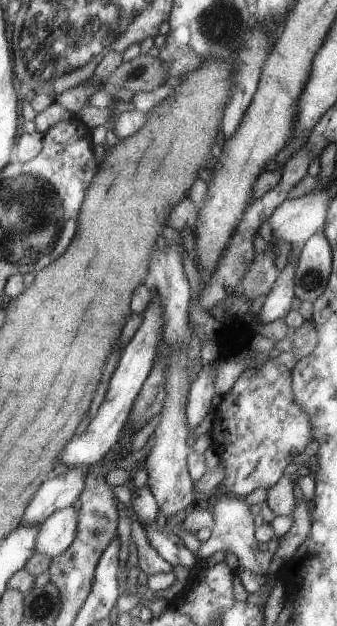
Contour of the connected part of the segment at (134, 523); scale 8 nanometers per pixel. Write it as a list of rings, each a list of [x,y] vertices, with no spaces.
[[[133,516],[130,521],[130,539],[135,544],[138,567],[147,576],[152,573],[169,571],[169,565],[150,545],[144,536],[144,527]]]

